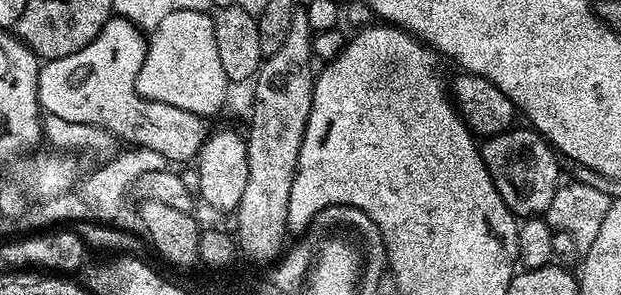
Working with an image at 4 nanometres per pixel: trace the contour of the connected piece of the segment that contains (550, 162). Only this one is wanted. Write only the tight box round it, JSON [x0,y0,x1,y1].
[480,129,560,218]

